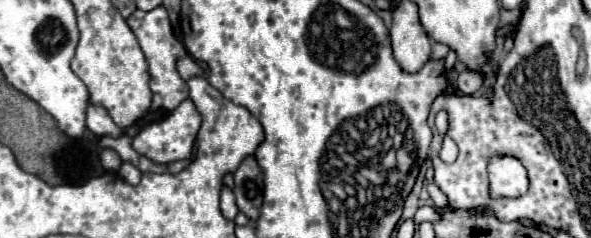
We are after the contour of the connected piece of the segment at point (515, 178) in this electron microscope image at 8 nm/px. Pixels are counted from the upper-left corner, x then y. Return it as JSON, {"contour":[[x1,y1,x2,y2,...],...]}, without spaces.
{"contour":[[495,154,487,166,491,198,517,198,529,190,529,176,523,162,511,154]]}

